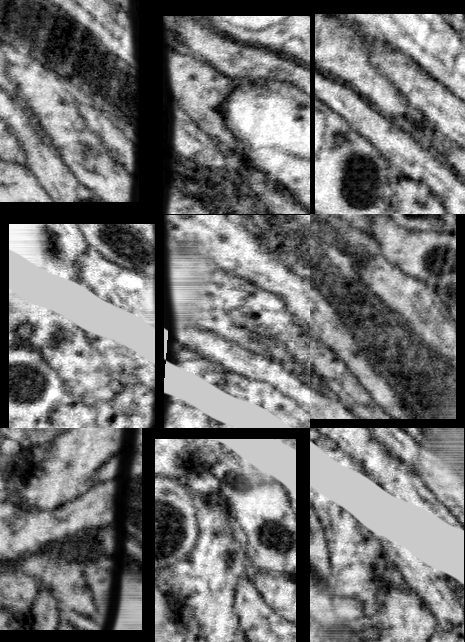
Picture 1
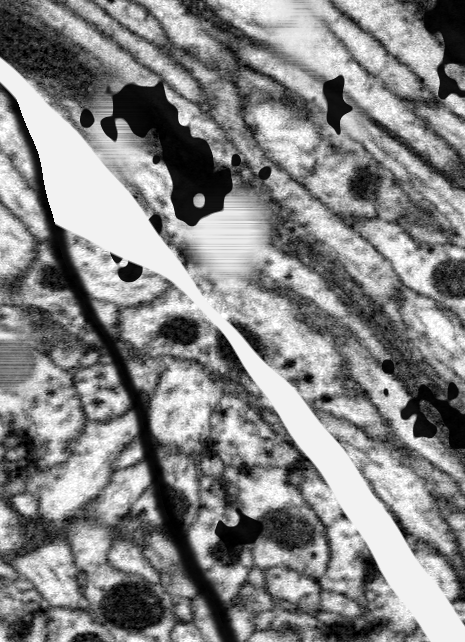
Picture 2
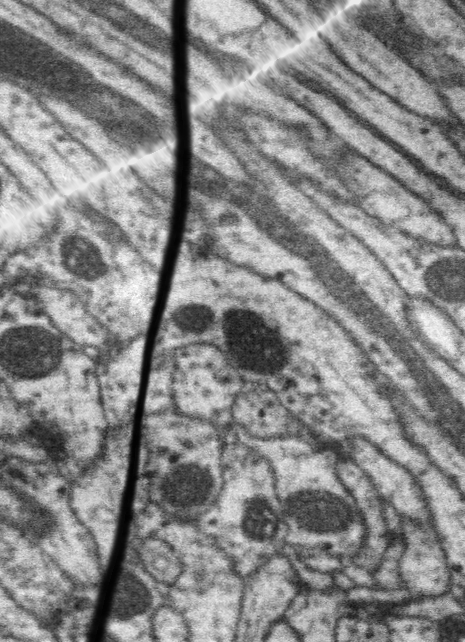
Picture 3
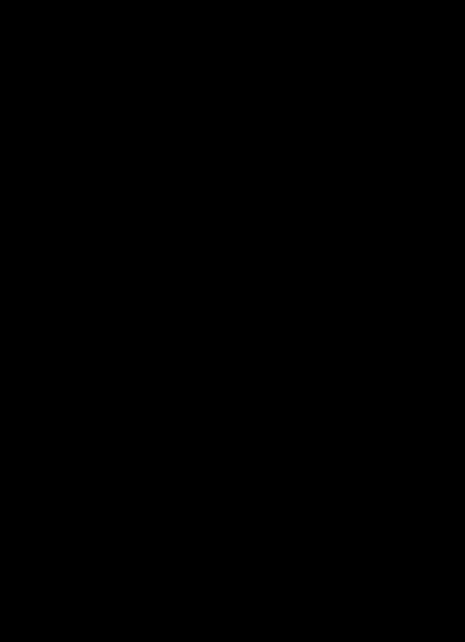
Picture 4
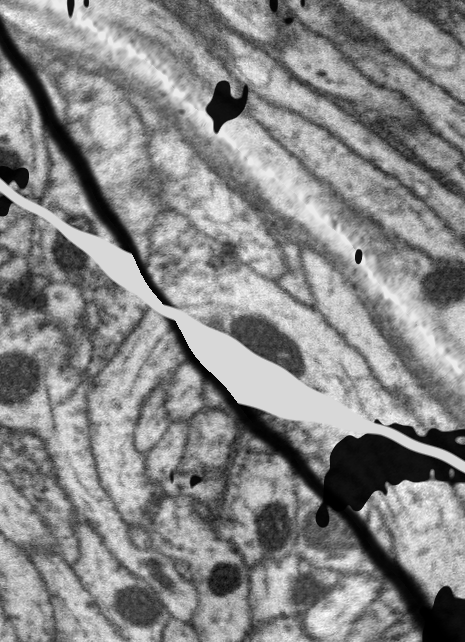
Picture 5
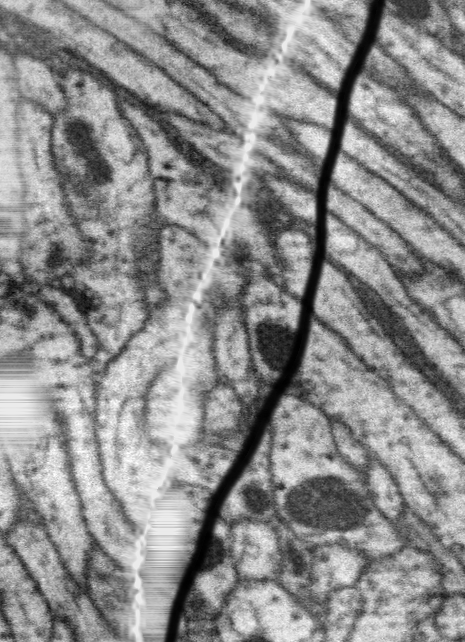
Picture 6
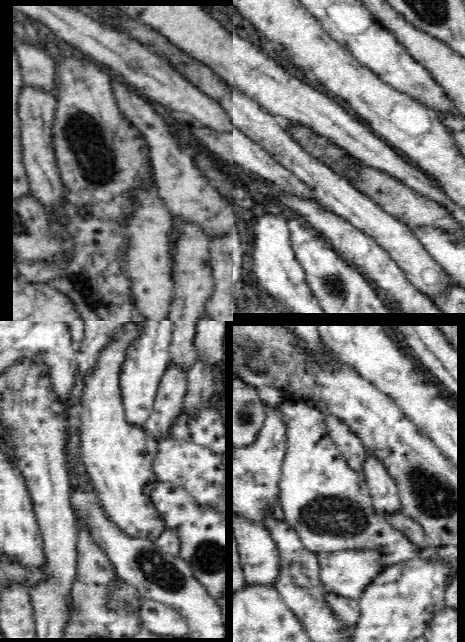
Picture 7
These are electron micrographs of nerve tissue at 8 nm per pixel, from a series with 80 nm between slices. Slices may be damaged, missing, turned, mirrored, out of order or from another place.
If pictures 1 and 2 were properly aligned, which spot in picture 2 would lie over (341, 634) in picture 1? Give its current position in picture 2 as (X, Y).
(335, 631)

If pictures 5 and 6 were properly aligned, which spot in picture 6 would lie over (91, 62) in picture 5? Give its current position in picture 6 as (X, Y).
(96, 78)

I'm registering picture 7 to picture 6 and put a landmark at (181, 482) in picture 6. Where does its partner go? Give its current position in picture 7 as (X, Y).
(157, 477)

